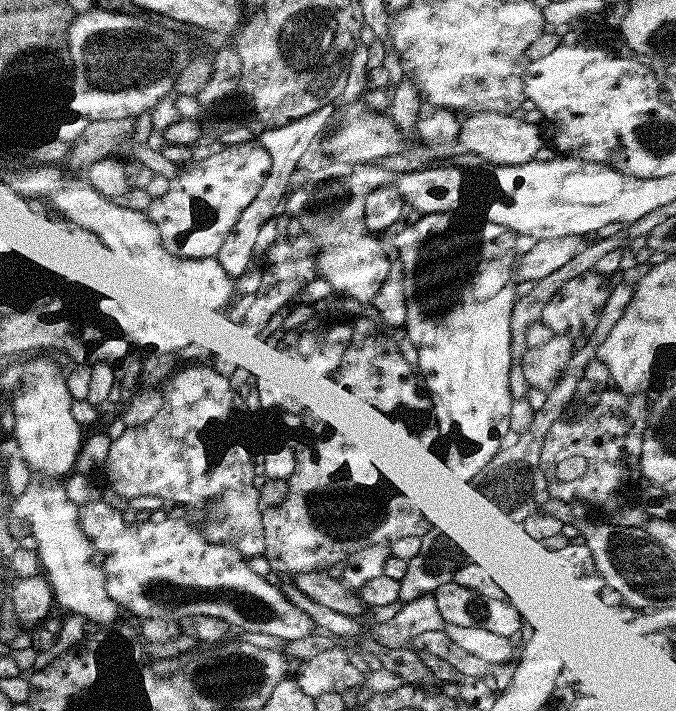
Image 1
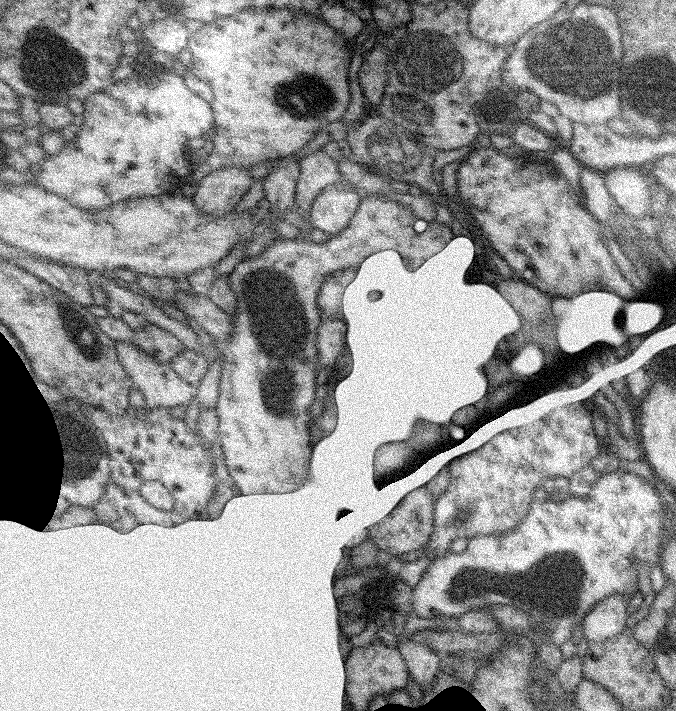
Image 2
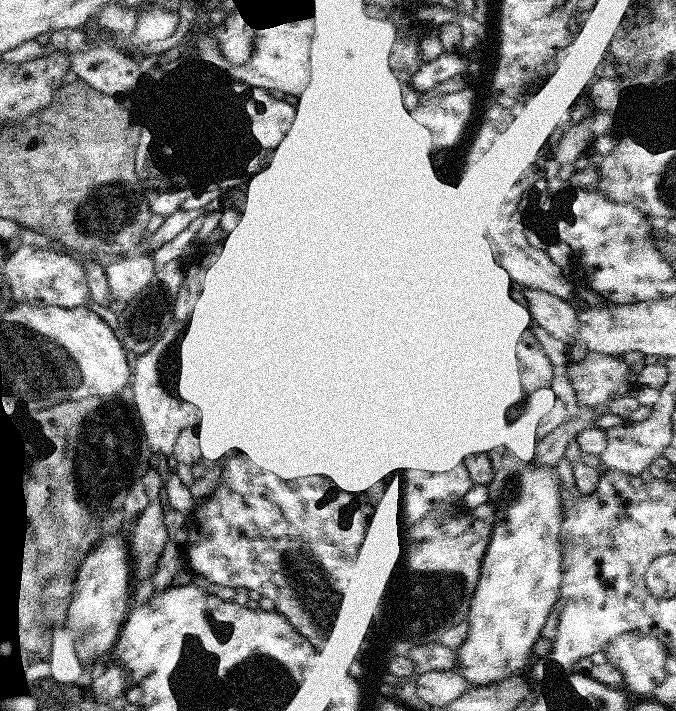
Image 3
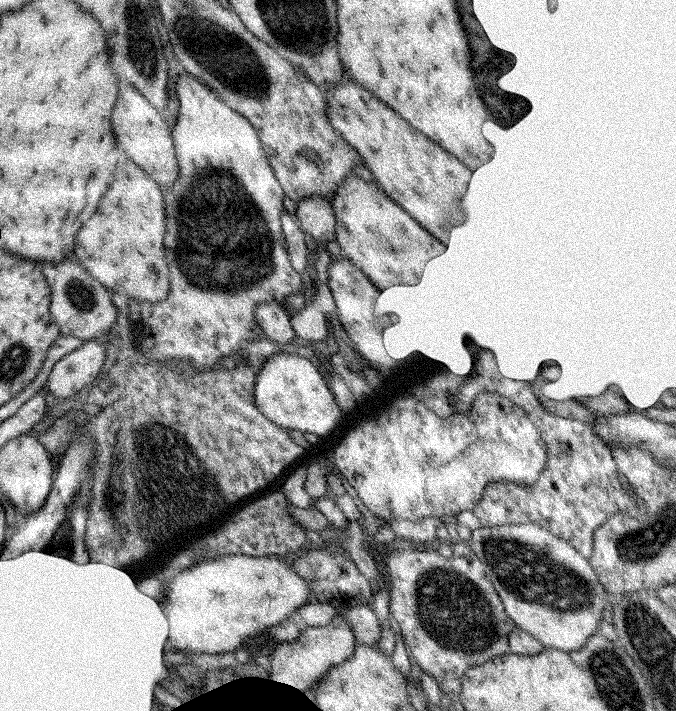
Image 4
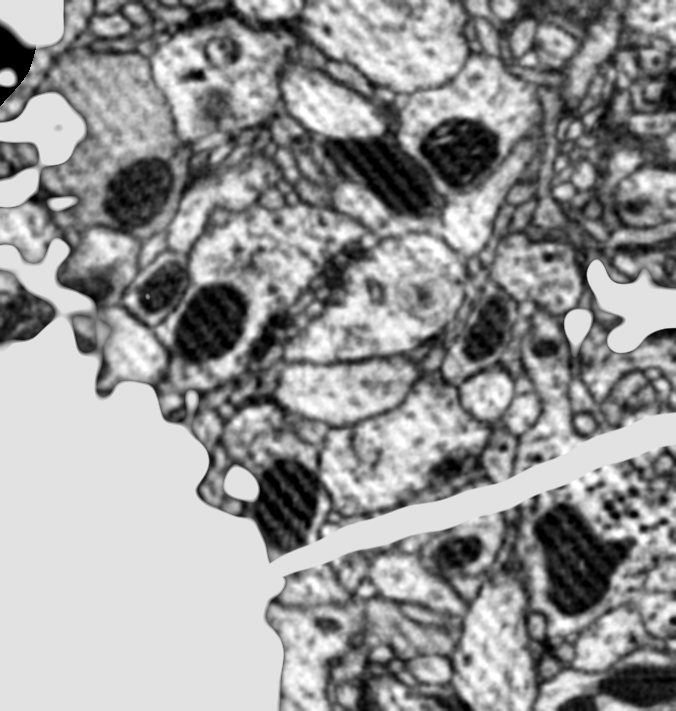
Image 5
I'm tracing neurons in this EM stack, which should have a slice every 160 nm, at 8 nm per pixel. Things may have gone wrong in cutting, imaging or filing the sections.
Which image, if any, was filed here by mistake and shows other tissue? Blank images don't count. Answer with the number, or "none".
4

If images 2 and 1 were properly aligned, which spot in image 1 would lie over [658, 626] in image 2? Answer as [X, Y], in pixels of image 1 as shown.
[50, 632]

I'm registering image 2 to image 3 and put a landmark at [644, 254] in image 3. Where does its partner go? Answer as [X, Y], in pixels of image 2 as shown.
[99, 143]

